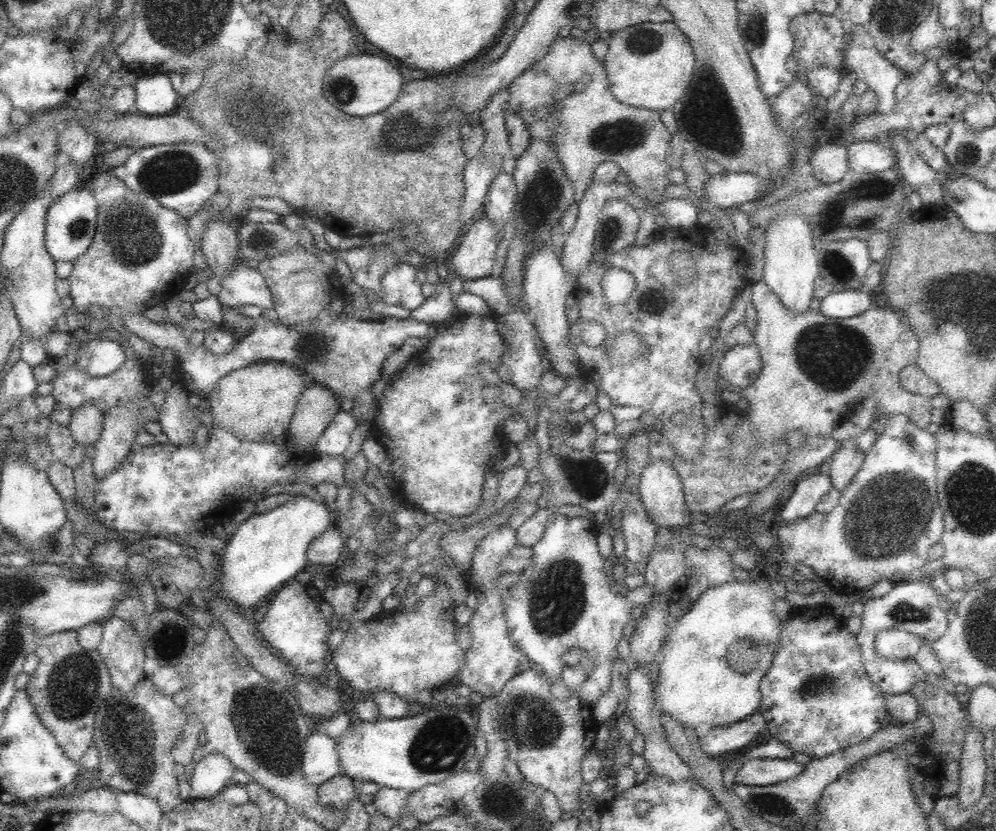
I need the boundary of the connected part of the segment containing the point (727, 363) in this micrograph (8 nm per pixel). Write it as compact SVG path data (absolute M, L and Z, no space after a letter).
M754 344L733 346L719 360L718 377L743 389L758 378L761 366L759 348Z

